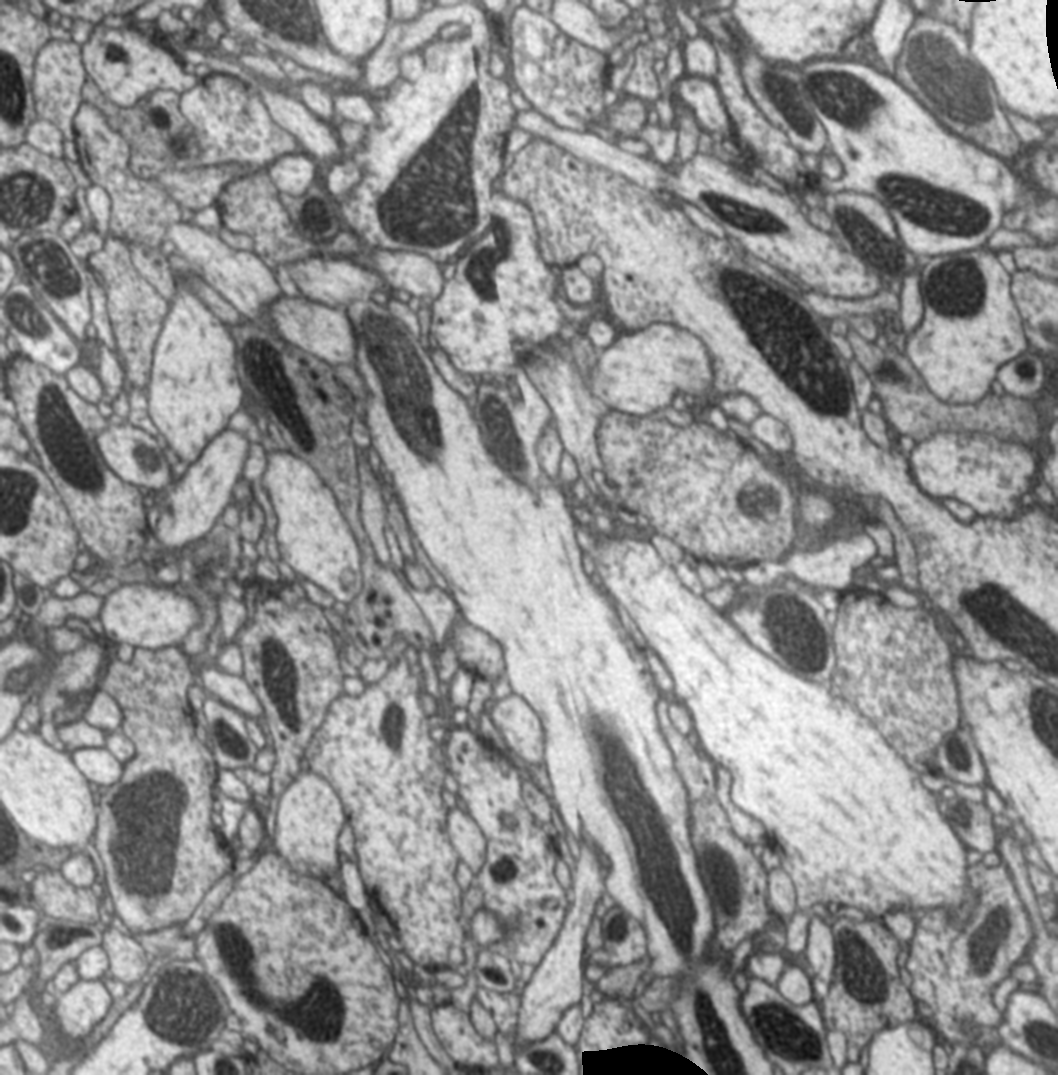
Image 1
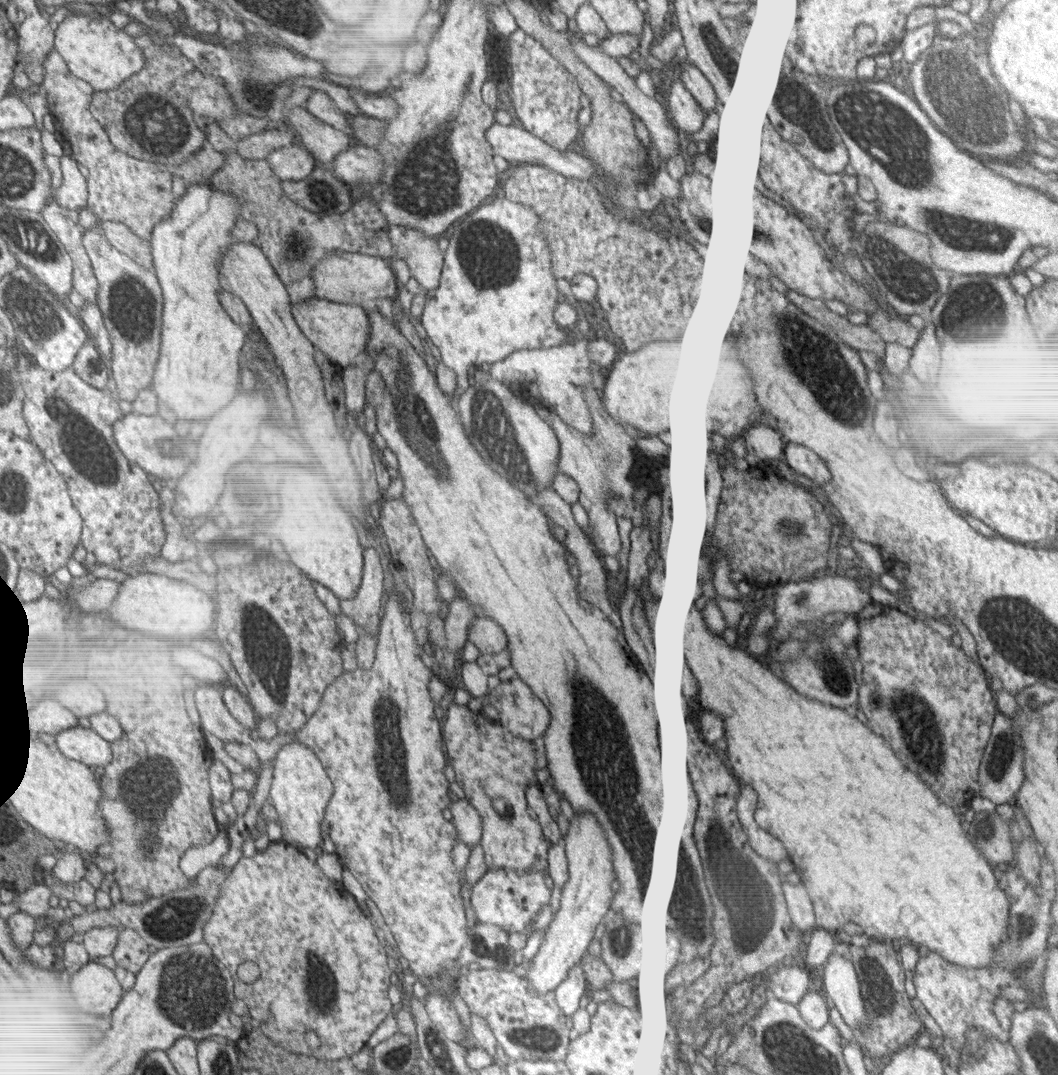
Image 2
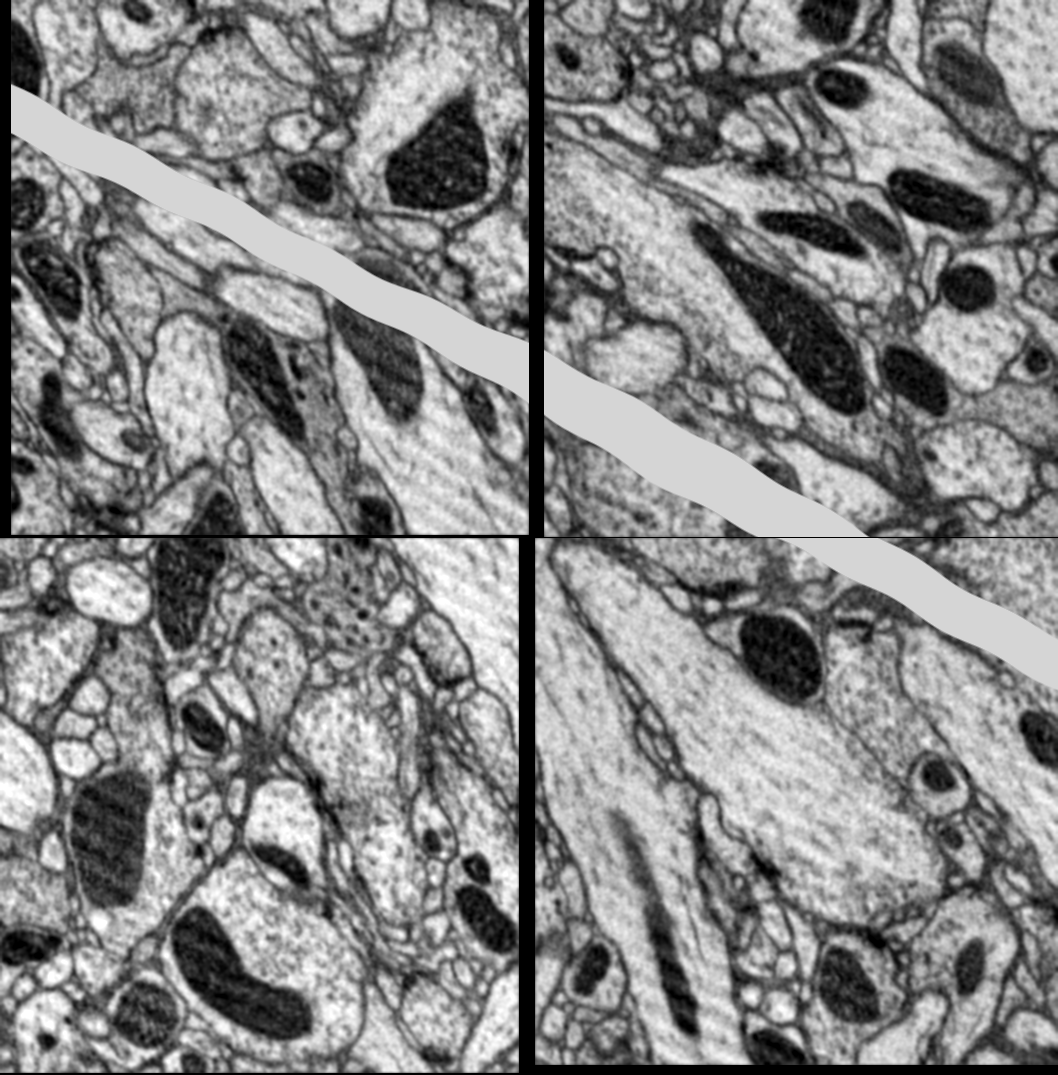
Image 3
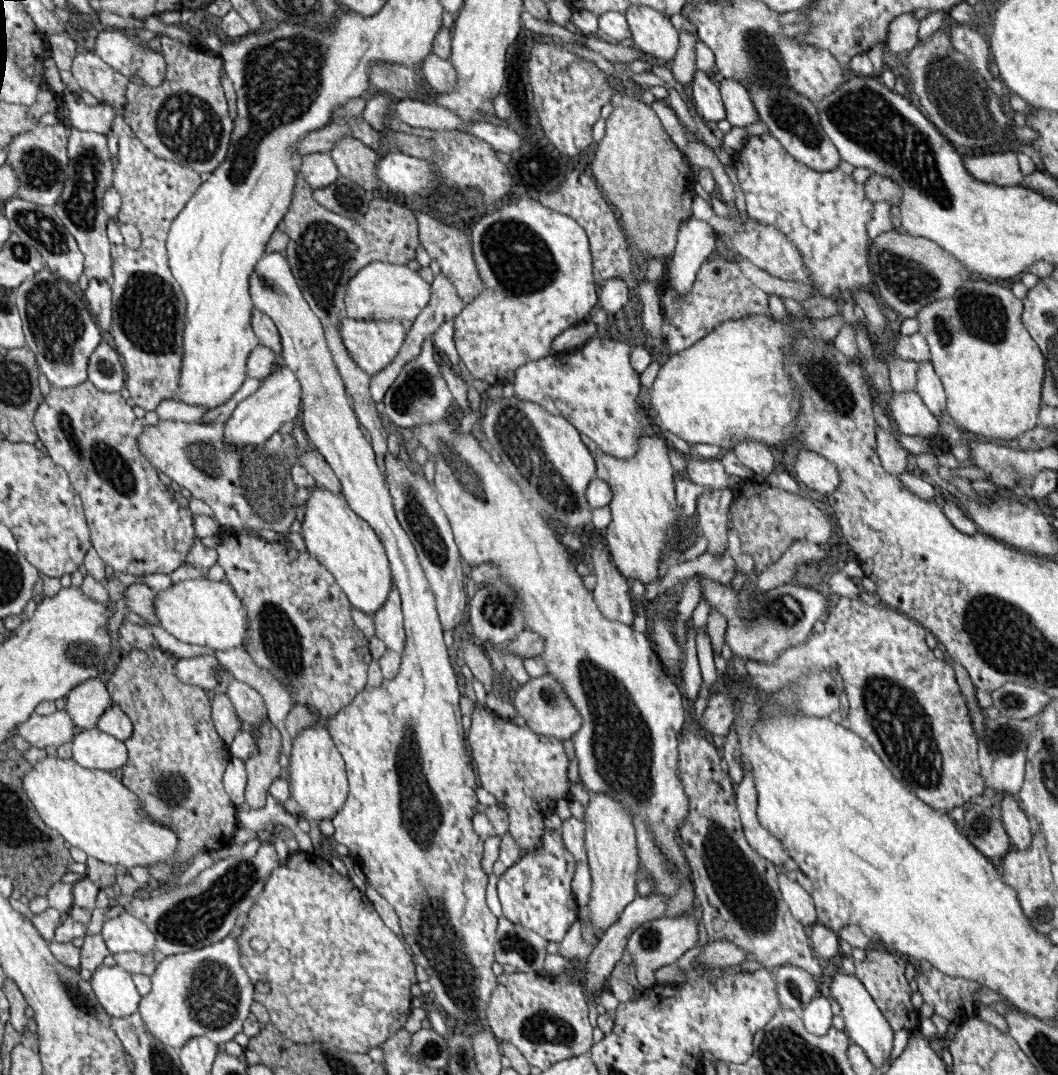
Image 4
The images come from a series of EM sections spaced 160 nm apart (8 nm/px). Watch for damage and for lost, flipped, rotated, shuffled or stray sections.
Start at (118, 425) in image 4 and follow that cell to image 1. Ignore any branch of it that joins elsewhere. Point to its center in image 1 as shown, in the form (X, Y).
(111, 514)

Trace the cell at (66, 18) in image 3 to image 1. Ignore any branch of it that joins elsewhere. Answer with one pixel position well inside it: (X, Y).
(60, 75)

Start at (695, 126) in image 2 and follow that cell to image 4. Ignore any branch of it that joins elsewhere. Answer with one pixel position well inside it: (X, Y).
(707, 100)

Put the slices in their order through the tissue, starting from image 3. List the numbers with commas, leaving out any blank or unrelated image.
3, 1, 2, 4

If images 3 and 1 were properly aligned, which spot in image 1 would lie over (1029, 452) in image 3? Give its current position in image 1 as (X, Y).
(1004, 452)

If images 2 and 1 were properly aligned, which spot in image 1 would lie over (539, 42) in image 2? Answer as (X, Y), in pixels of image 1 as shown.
(552, 27)

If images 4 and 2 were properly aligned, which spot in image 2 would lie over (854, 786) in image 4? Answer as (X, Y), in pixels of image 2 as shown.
(870, 788)

